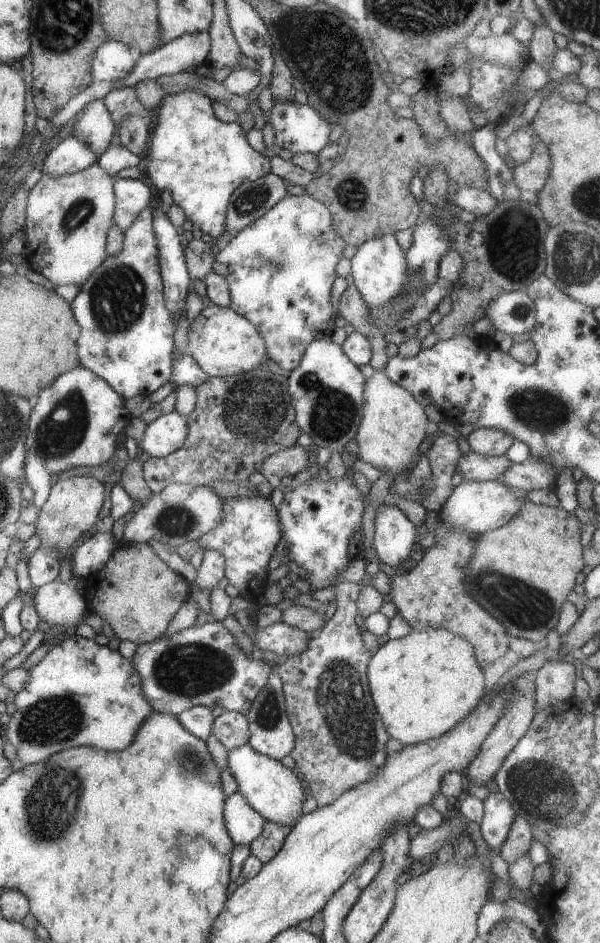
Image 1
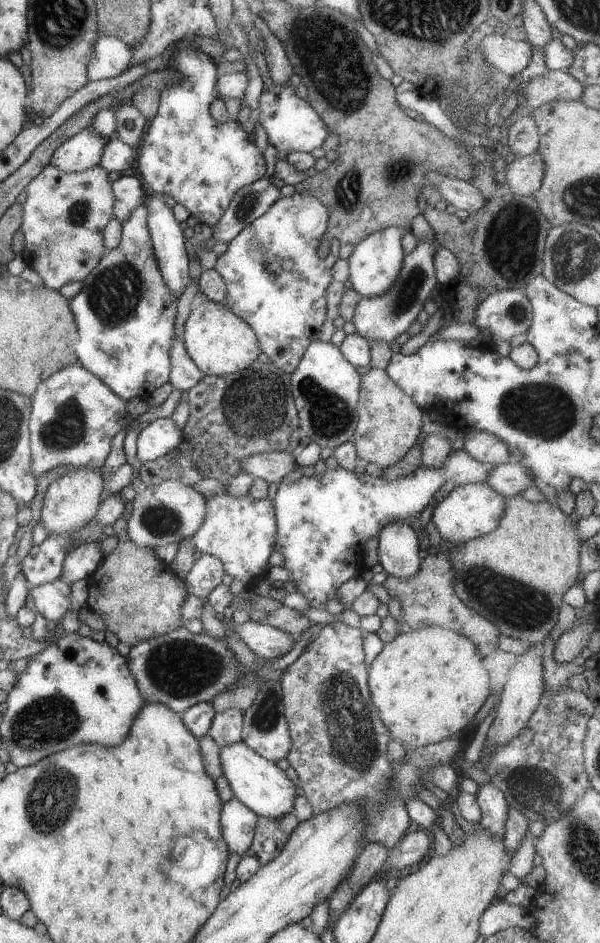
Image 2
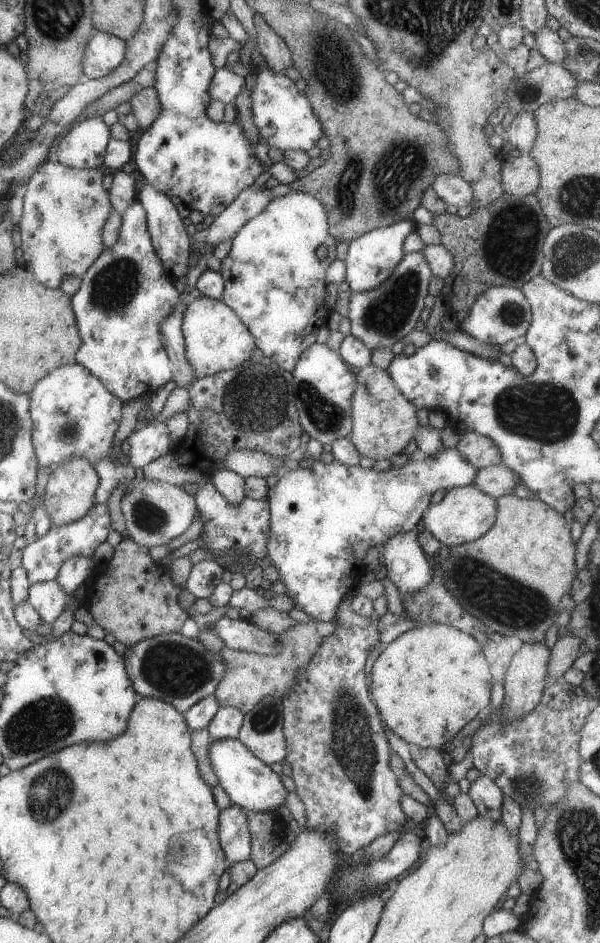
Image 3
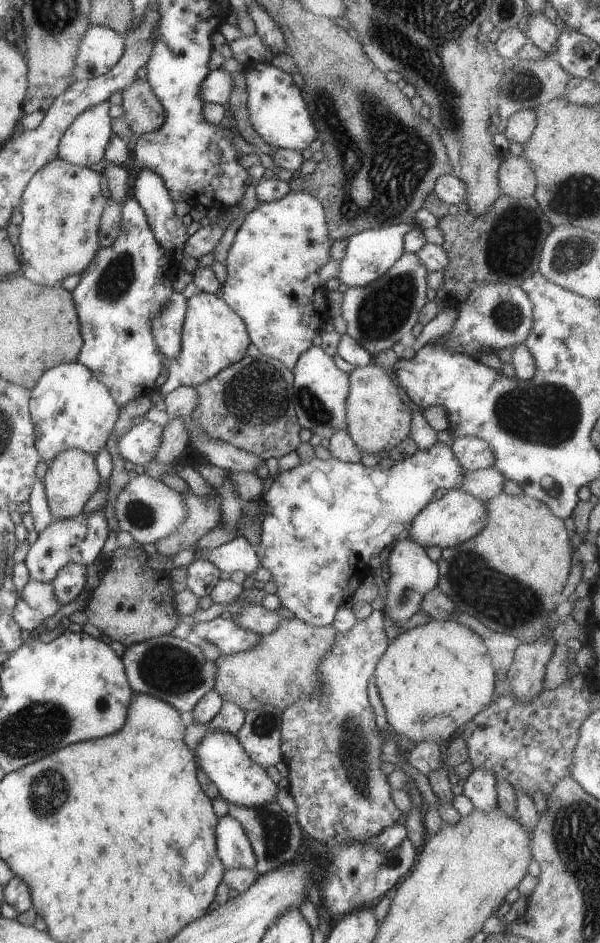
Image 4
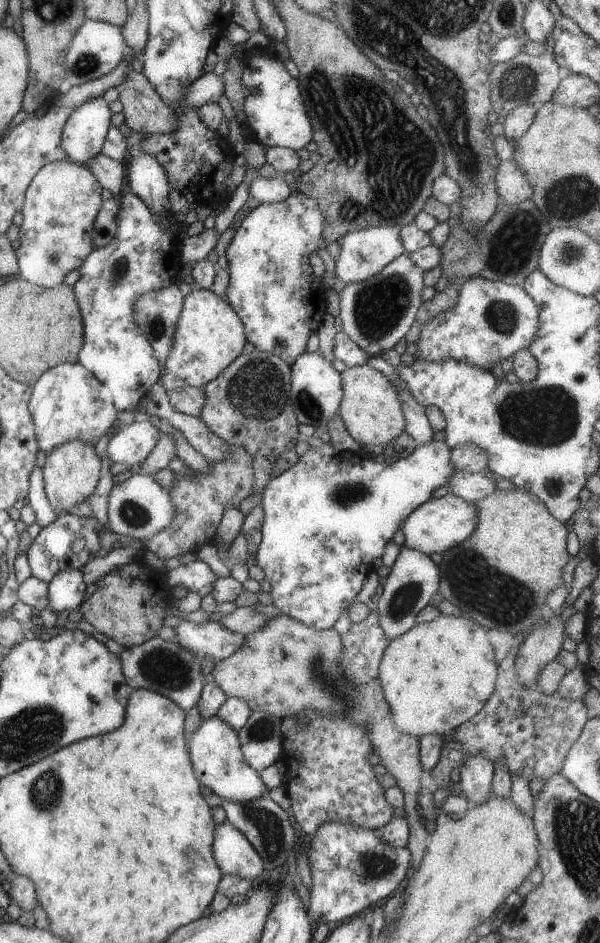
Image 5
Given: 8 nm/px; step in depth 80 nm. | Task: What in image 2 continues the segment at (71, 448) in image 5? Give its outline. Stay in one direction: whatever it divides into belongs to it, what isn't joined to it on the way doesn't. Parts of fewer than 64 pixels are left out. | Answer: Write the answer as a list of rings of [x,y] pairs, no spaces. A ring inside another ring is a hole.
[[[67,466],[70,469],[66,474],[53,480],[46,489],[42,498],[40,523],[47,531],[48,536],[69,535],[84,527],[97,512],[102,503],[102,480],[100,471],[92,471],[87,467]]]

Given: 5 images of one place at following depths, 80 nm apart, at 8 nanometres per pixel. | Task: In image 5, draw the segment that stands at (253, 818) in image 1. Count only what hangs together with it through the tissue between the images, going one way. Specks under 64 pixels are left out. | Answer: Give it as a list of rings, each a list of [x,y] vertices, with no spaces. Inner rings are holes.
[[[227,819],[214,826],[212,855],[222,874],[237,875],[259,883],[263,878],[263,860],[249,841]]]

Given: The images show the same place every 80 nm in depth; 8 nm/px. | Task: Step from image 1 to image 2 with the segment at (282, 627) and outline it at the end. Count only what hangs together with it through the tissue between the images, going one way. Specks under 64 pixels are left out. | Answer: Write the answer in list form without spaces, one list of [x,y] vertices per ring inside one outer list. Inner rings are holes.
[[[225,620],[225,622],[225,627],[237,633],[247,648],[252,650],[257,657],[262,657],[263,660],[281,658],[295,642],[295,638],[284,630],[265,623],[258,623],[255,620],[238,625],[234,624],[232,620]]]

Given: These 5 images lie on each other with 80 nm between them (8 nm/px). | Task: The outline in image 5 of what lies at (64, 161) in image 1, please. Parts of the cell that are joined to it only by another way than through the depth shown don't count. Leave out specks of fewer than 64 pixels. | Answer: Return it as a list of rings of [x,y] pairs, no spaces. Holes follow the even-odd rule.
[[[102,96],[74,108],[62,128],[60,142],[69,160],[85,164],[100,153],[111,115]]]

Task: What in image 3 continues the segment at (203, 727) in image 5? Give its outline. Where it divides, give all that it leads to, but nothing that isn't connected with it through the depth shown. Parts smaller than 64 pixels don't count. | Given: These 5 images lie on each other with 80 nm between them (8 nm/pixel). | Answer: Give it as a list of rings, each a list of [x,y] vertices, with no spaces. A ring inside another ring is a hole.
[[[238,738],[212,740],[207,754],[218,783],[233,805],[245,811],[260,813],[274,811],[281,805],[285,805],[287,792],[281,783],[281,777],[273,773],[269,765],[255,758]]]

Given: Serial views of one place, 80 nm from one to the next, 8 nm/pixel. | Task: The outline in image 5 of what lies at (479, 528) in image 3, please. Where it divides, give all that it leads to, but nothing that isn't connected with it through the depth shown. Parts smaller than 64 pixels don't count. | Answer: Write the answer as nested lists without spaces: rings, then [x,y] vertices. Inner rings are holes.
[[[447,492],[439,498],[429,497],[413,512],[410,512],[409,516],[402,522],[400,526],[404,536],[402,544],[427,556],[431,552],[441,554],[443,551],[447,551],[449,547],[465,540],[474,531],[477,522],[476,516],[476,506],[453,493]]]

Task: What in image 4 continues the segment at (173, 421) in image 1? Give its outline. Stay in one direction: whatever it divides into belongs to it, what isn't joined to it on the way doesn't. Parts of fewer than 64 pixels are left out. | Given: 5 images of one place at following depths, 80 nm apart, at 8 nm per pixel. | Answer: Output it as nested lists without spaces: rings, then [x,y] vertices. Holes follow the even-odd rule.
[[[148,419],[129,426],[130,430],[117,444],[118,453],[127,461],[129,467],[135,464],[145,466],[160,446],[162,426]]]

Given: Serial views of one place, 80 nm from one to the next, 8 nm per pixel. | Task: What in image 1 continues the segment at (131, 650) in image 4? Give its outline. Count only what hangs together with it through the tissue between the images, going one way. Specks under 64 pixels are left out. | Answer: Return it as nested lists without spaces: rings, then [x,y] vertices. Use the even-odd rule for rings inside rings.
[[[205,621],[201,626],[193,626],[169,637],[157,638],[150,643],[138,645],[131,659],[134,671],[140,676],[144,697],[153,711],[171,713],[177,716],[185,709],[203,705],[212,709],[220,705],[224,710],[246,715],[257,693],[265,686],[273,667],[261,659],[253,659],[245,654],[237,644],[236,638],[222,624]]]

